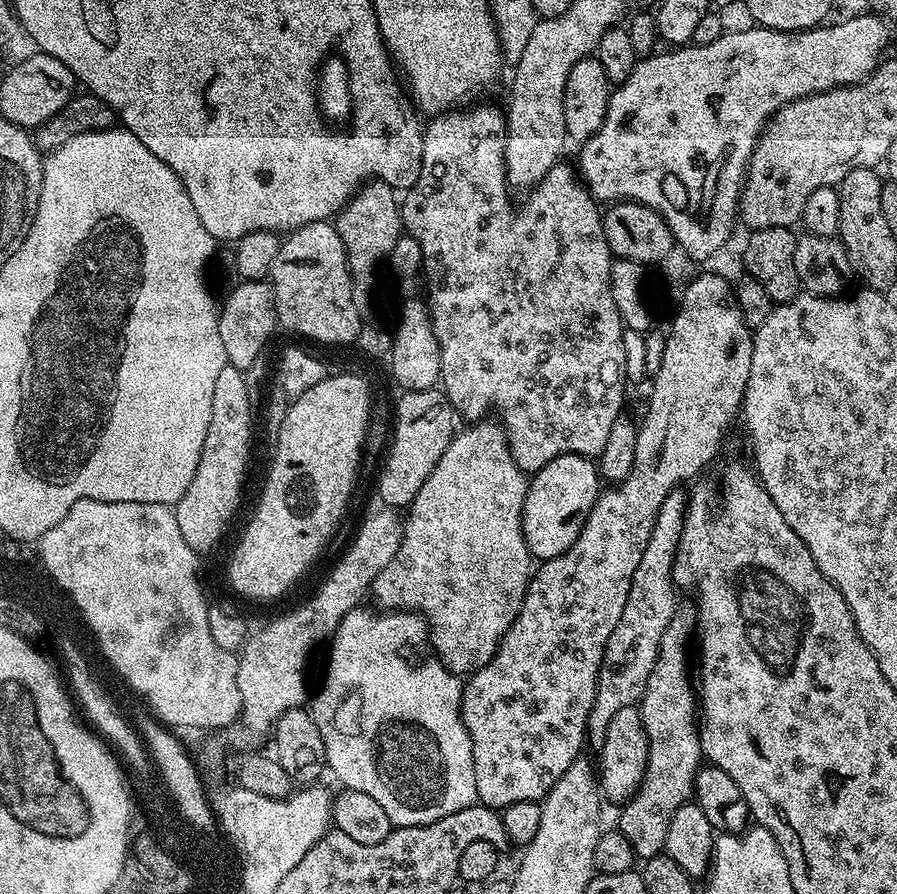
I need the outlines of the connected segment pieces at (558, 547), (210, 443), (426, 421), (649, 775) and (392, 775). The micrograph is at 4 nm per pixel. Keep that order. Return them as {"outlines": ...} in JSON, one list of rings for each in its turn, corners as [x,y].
{"outlines":[[[[562,454],[535,472],[528,482],[522,530],[526,546],[537,561],[558,558],[558,554],[574,546],[574,538],[578,538],[601,491],[602,481],[597,465],[587,456]]],[[[225,366],[218,370],[218,378],[214,381],[210,426],[198,458],[198,470],[194,470],[194,478],[190,486],[186,486],[186,494],[182,494],[174,506],[178,530],[182,530],[182,538],[186,538],[196,552],[199,548],[207,548],[219,536],[224,520],[228,518],[233,504],[236,504],[236,489],[239,488],[247,451],[247,426],[248,405],[243,381],[230,366]]],[[[427,388],[417,392],[404,392],[396,404],[396,425],[392,428],[392,445],[380,472],[376,488],[380,491],[381,505],[392,510],[404,510],[422,490],[422,482],[438,466],[438,458],[446,454],[452,437],[457,431],[452,404],[444,397],[443,391]]],[[[673,616],[666,634],[662,634],[656,665],[638,705],[648,739],[646,774],[640,789],[619,809],[618,830],[641,861],[664,852],[670,818],[674,818],[674,810],[678,810],[678,806],[693,799],[696,771],[702,766],[698,692],[693,677],[692,680],[688,677],[688,635],[694,632],[693,617],[688,616]]],[[[367,606],[350,609],[350,611],[340,620],[339,626],[337,626],[336,631],[332,633],[330,643],[327,645],[327,648],[329,647],[328,665],[324,668],[324,681],[321,682],[320,689],[318,689],[317,692],[315,689],[314,695],[310,700],[310,711],[312,717],[318,726],[318,734],[322,734],[322,742],[326,746],[326,768],[329,773],[333,772],[333,774],[341,780],[341,785],[343,785],[344,788],[349,788],[350,790],[362,790],[362,794],[370,794],[370,798],[374,798],[374,802],[378,802],[378,806],[382,806],[382,810],[386,810],[386,818],[390,818],[390,822],[397,828],[409,828],[410,826],[422,826],[423,824],[429,824],[430,822],[438,822],[438,818],[446,818],[446,814],[454,814],[454,810],[462,810],[466,806],[477,803],[476,783],[474,782],[474,754],[472,753],[472,747],[470,746],[470,734],[466,730],[464,719],[460,713],[460,699],[464,693],[464,684],[462,683],[461,677],[453,674],[442,661],[437,660],[435,655],[430,654],[430,648],[428,645],[430,640],[428,621],[425,620],[419,612],[411,610],[375,611],[376,612],[371,612]]]]}

